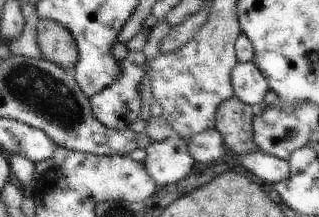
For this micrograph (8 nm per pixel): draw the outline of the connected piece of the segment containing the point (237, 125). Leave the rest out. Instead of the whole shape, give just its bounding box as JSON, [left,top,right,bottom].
[215,95,257,156]

